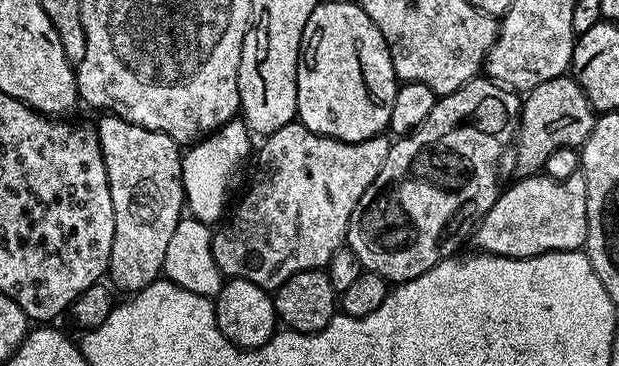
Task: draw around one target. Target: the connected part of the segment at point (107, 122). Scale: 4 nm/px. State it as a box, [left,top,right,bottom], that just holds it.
[99,114,185,294]

